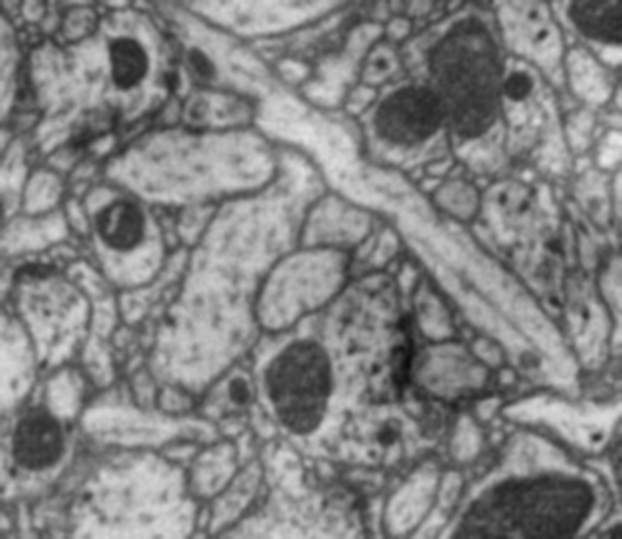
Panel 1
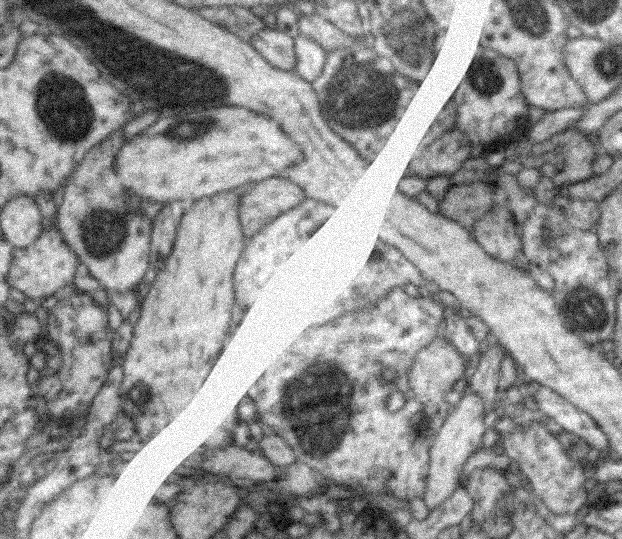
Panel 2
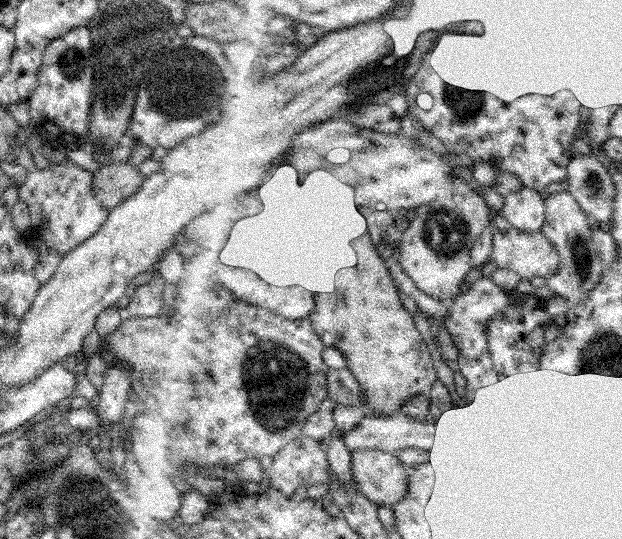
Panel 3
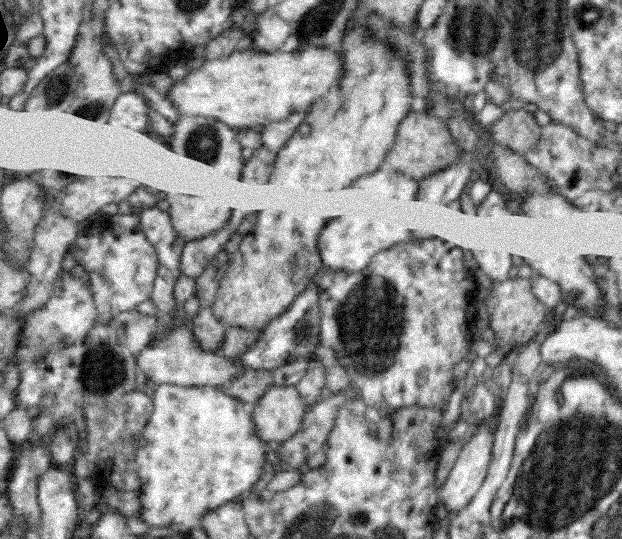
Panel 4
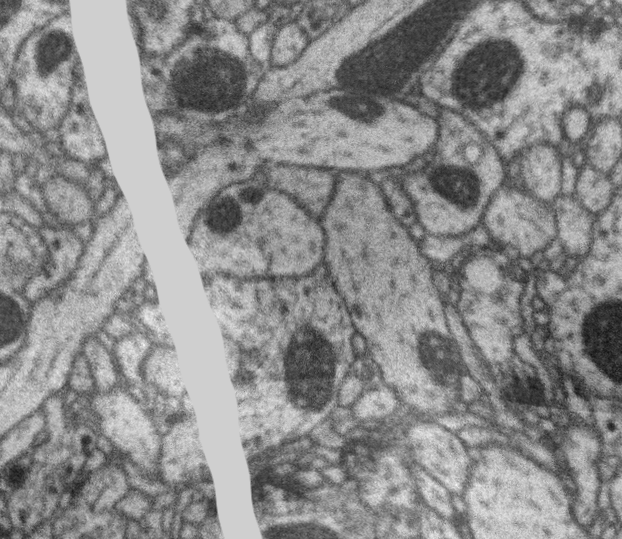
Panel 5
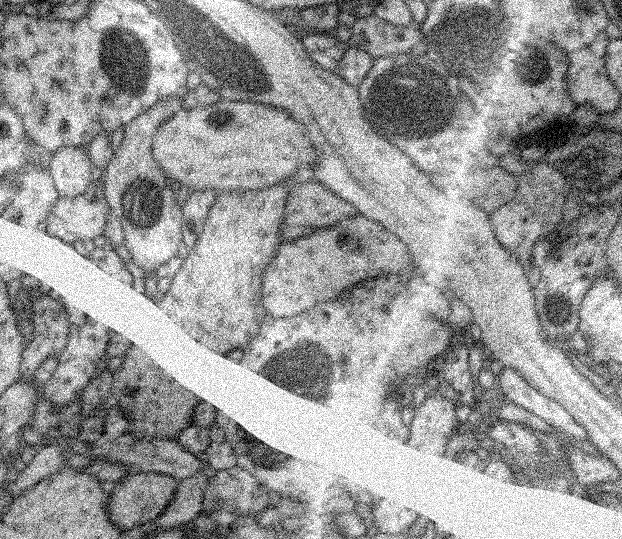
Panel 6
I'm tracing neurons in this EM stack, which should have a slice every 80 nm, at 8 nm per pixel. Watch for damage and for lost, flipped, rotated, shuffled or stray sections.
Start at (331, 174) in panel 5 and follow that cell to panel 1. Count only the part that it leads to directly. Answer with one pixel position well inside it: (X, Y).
(331, 223)

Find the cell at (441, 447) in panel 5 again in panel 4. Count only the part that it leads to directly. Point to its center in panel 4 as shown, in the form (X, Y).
(278, 417)

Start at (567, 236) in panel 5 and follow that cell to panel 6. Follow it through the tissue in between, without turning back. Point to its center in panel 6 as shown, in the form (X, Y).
(26, 220)

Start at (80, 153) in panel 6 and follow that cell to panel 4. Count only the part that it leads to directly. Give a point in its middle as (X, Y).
(130, 119)

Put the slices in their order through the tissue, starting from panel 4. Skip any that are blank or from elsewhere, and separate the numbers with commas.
4, 1, 3, 6, 2, 5

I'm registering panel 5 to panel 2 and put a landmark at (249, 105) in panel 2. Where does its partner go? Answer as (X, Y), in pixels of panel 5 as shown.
(321, 92)

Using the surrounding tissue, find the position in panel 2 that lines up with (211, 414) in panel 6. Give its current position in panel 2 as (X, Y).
(247, 410)

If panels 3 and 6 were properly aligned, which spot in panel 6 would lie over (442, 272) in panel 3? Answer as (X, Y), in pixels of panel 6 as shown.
(139, 248)

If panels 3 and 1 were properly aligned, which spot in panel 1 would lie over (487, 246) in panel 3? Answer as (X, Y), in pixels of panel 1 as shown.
(79, 227)

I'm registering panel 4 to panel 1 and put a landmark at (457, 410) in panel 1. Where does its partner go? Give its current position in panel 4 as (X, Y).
(517, 350)

